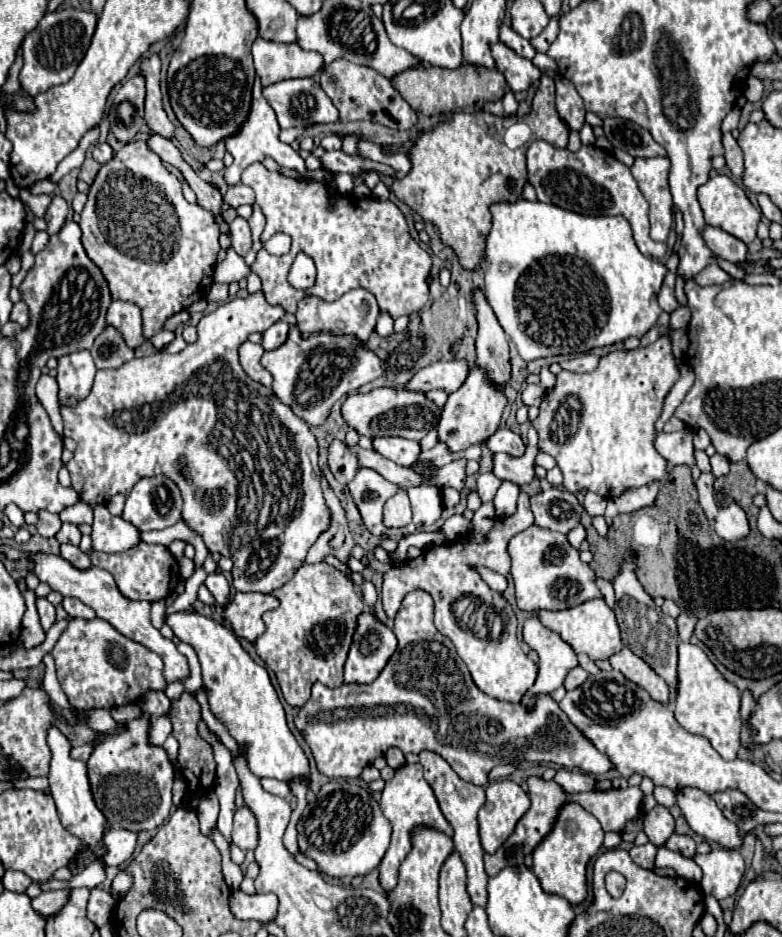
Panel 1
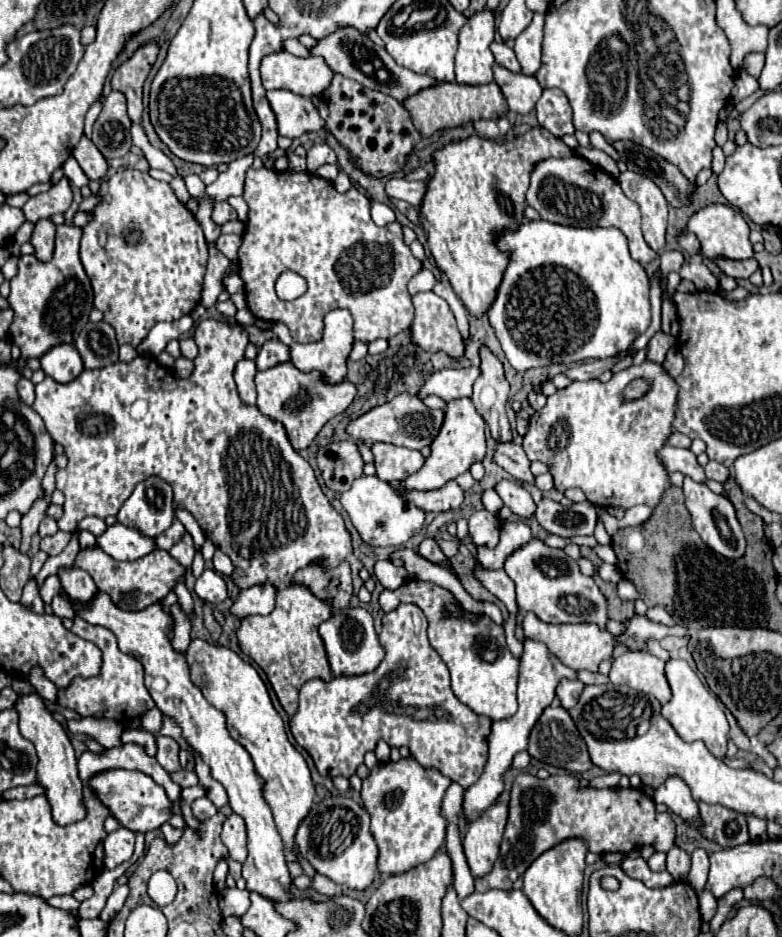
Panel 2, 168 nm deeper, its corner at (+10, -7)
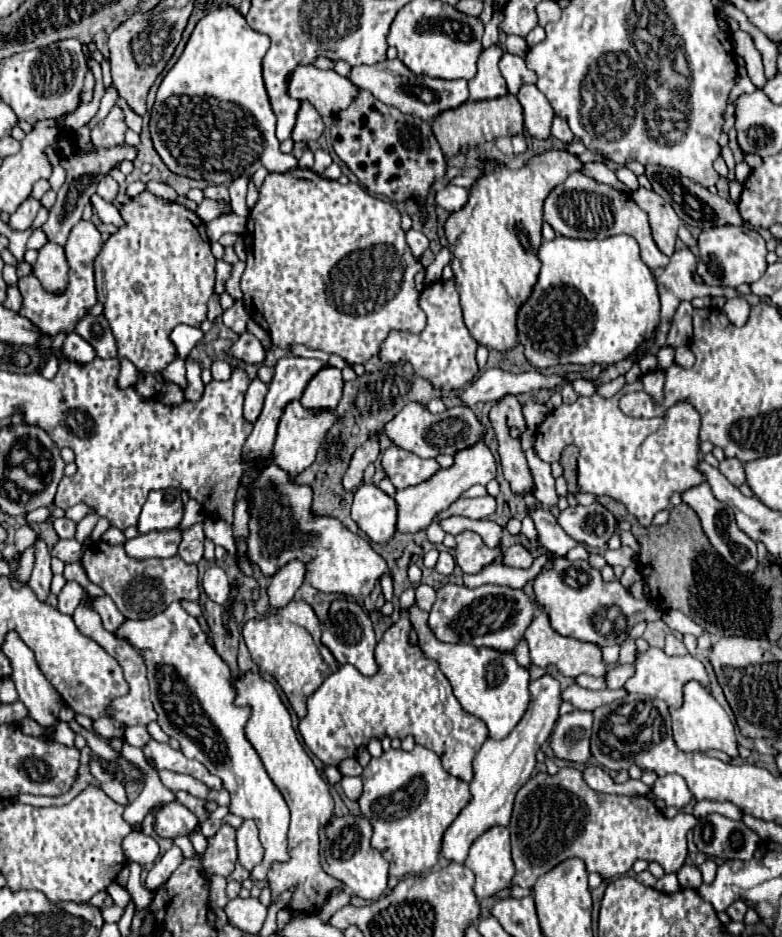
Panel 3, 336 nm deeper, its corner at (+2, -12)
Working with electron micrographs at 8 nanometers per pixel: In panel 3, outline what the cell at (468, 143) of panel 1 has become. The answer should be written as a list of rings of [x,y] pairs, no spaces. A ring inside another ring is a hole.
[[[545,150],[541,154],[535,154],[519,170],[511,170],[497,160],[481,160],[481,162],[483,162],[483,172],[469,188],[467,204],[461,206],[457,212],[449,214],[443,230],[451,246],[451,268],[453,268],[457,292],[461,296],[465,326],[469,328],[471,336],[479,344],[503,352],[517,344],[515,340],[517,310],[531,294],[531,288],[541,268],[541,262],[537,258],[537,248],[541,244],[543,200],[557,184],[565,182],[565,178],[571,172],[581,170],[583,164],[575,154],[567,150]]]

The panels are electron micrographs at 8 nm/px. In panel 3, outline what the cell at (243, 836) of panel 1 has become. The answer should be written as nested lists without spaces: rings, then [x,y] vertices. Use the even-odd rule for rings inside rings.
[[[245,820],[237,828],[237,848],[239,848],[239,864],[245,870],[253,870],[263,860],[263,846],[257,838],[257,826],[253,820]]]

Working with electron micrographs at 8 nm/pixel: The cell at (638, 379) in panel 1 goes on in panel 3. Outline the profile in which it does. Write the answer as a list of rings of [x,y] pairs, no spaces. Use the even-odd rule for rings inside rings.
[[[645,378],[635,384],[625,384],[613,398],[593,394],[589,398],[577,398],[573,404],[561,404],[553,410],[541,428],[537,430],[533,450],[545,462],[557,462],[561,450],[569,444],[579,448],[577,458],[577,484],[579,492],[591,492],[595,496],[611,496],[625,504],[641,526],[651,526],[653,516],[659,510],[669,508],[673,492],[685,492],[701,484],[705,478],[697,470],[699,462],[699,412],[685,400],[673,404],[665,416],[653,420],[639,420],[625,416],[619,410],[619,398],[625,392],[641,390]]]

